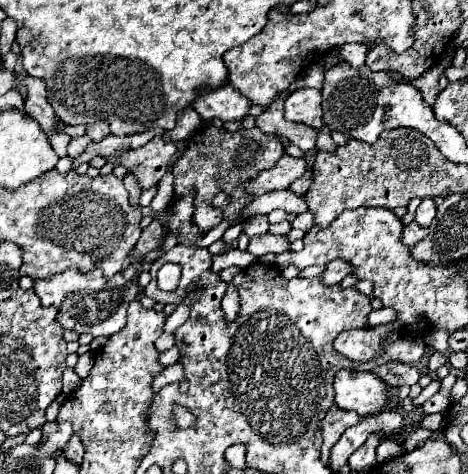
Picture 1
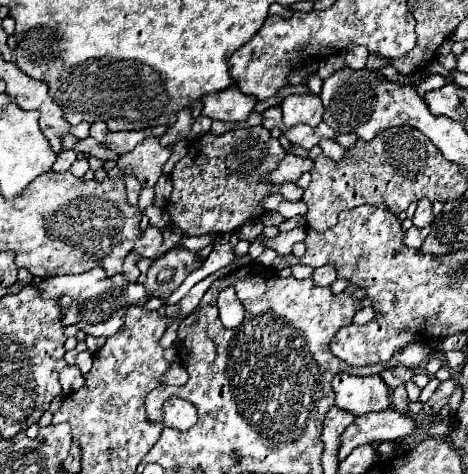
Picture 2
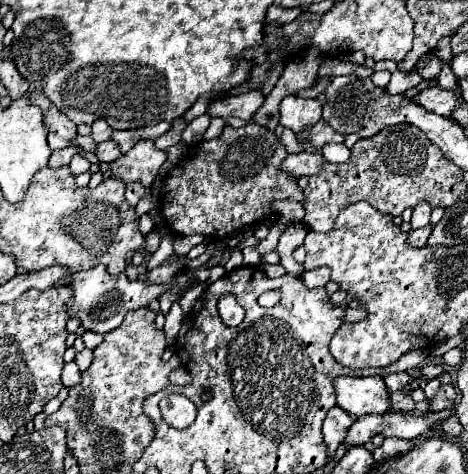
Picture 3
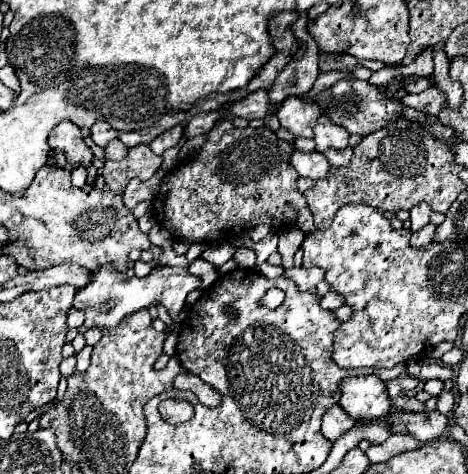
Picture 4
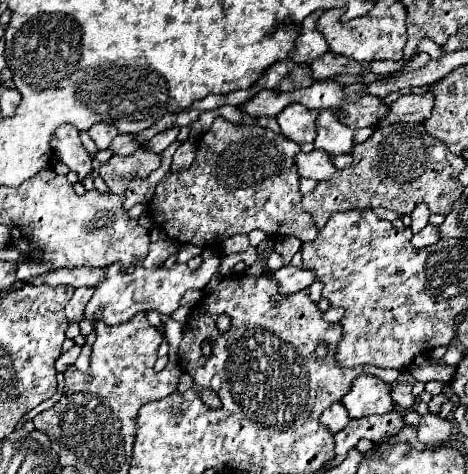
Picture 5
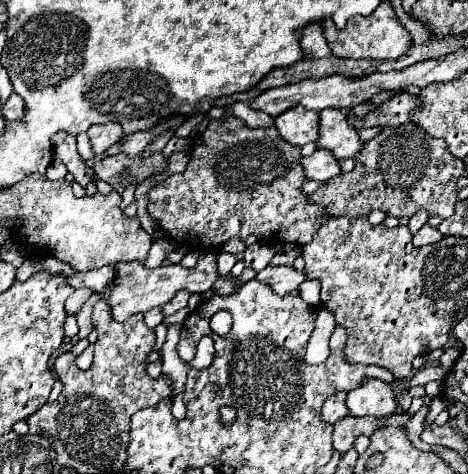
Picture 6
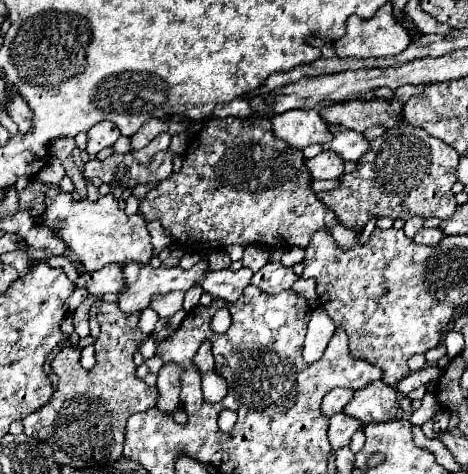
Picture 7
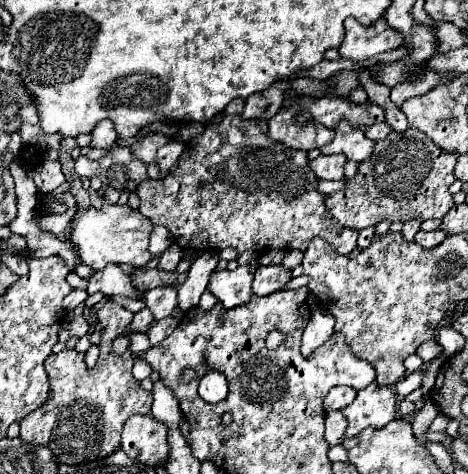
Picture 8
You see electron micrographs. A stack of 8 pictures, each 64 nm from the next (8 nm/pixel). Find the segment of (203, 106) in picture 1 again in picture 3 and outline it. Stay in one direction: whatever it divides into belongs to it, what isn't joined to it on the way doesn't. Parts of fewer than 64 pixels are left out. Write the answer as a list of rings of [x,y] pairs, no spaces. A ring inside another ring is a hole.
[[[246,92],[240,96],[220,96],[208,104],[208,114],[210,116],[220,116],[220,118],[242,118],[246,122],[252,120],[256,110],[264,104],[262,92]]]

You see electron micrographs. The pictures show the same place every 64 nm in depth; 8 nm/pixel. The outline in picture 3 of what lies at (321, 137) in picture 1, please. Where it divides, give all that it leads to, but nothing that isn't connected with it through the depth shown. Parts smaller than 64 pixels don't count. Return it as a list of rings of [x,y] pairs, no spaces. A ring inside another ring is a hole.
[[[324,144],[324,148],[320,152],[332,164],[342,164],[350,158],[350,150],[344,144]]]

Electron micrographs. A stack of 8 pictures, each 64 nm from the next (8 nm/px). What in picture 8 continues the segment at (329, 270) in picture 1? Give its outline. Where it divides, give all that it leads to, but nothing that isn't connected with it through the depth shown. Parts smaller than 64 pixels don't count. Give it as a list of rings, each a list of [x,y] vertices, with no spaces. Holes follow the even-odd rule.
[[[258,266],[254,272],[252,292],[258,296],[282,290],[292,280],[292,270],[284,266]]]

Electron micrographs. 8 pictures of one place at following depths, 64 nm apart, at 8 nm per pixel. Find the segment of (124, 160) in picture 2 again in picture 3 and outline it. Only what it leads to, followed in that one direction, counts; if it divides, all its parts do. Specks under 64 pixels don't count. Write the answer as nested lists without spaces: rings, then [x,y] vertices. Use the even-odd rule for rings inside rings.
[[[140,140],[130,152],[120,156],[110,164],[112,176],[124,182],[142,182],[142,186],[152,186],[158,176],[160,166],[166,162],[166,152],[154,146],[154,140]]]

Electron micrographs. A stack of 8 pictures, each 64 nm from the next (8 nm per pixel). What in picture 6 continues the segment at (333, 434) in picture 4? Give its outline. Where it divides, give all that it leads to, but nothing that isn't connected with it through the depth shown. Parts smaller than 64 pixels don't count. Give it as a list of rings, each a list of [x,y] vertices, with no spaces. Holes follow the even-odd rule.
[[[336,392],[332,398],[326,400],[324,408],[322,408],[322,420],[328,424],[338,424],[342,418],[348,416],[348,408],[344,404],[344,396],[346,392]]]

